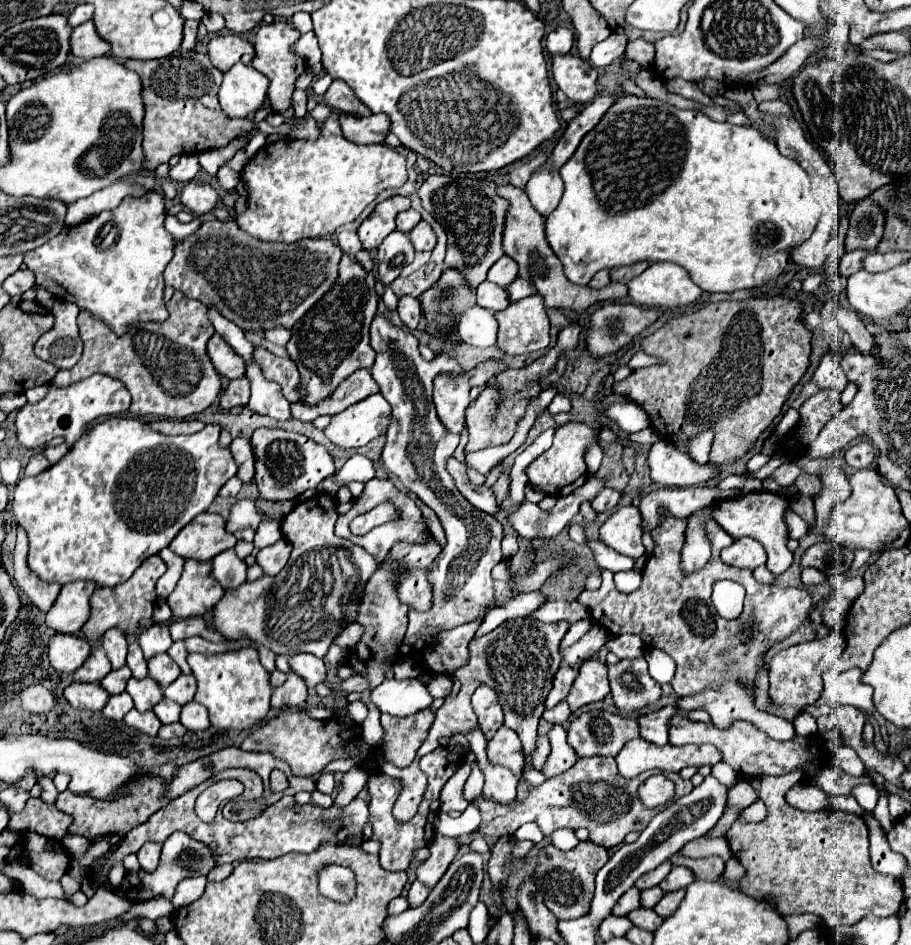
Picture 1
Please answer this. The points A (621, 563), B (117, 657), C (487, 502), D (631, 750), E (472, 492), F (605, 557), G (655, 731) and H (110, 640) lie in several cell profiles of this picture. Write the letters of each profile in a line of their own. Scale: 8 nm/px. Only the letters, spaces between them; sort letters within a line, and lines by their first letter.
A F
B H
C E
D
G

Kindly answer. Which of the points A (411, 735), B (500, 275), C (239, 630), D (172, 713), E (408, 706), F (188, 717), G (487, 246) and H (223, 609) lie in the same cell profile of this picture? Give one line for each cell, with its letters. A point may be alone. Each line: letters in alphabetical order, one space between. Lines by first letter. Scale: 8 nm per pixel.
A
B
C H
D
E
F
G

